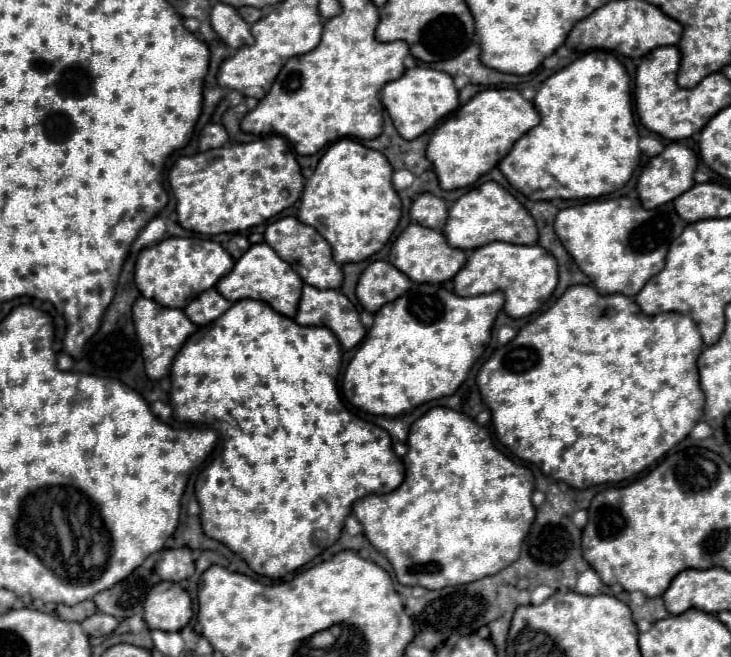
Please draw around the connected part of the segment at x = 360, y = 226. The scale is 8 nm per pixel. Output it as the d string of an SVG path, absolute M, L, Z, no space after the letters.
M339 139L329 145L311 179L307 179L299 219L317 227L321 237L333 247L333 259L339 265L365 261L375 255L393 235L401 217L401 199L391 185L393 169L387 157L353 139Z

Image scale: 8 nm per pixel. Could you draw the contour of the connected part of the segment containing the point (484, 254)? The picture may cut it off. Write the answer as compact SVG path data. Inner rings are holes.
M489 243L469 253L465 267L455 275L453 289L457 295L477 295L477 293L505 293L503 311L521 319L537 309L551 297L557 285L557 261L555 257L539 245L513 245L513 243Z

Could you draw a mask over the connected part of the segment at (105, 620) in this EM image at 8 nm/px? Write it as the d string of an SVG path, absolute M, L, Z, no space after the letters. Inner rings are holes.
M95 613L91 617L87 617L81 627L87 635L91 637L103 637L103 635L109 635L111 631L115 631L115 627L119 625L119 621L111 615L105 615L105 613Z

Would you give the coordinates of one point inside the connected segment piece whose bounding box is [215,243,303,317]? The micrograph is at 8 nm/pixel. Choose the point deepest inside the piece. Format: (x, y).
(261, 274)

